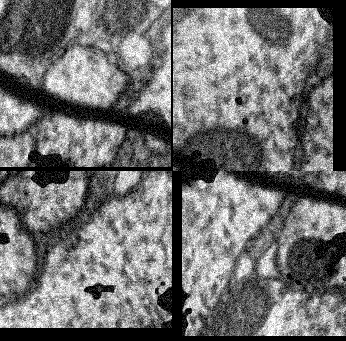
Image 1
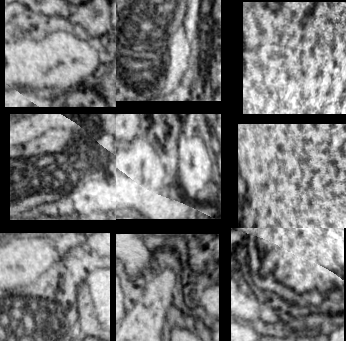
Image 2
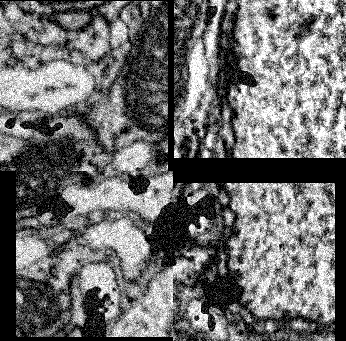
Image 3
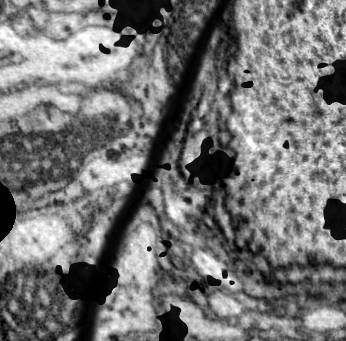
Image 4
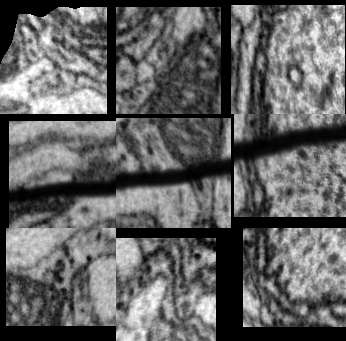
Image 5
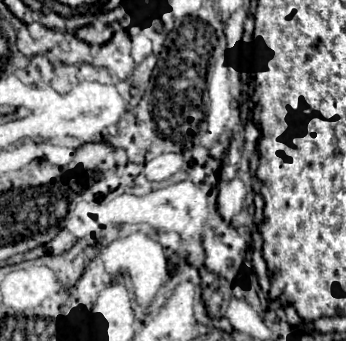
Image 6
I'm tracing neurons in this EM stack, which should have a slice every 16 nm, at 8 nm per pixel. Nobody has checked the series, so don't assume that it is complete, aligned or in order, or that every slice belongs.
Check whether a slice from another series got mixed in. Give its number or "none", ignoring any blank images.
1

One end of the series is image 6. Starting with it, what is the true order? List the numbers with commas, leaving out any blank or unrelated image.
6, 4, 3, 2, 5

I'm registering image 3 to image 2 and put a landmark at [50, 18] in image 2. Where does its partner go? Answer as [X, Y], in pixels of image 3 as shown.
[48, 46]

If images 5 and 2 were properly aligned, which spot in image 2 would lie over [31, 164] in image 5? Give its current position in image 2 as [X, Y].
[31, 127]

